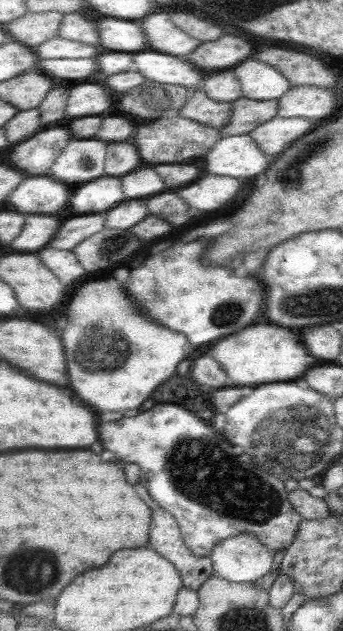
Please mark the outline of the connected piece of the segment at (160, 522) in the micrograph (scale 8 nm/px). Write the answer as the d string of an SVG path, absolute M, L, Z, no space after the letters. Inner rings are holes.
M152 509L146 547L172 563L184 589L196 592L213 575L209 557L195 557L187 550L176 521L162 509Z

